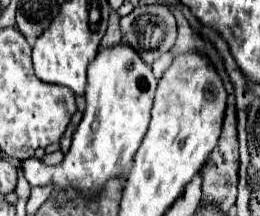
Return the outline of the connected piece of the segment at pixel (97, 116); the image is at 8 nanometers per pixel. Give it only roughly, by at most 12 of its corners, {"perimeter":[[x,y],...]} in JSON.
{"perimeter":[[130,44],[88,66],[86,110],[58,166],[22,160],[28,184],[96,198],[128,174],[156,84]]}

